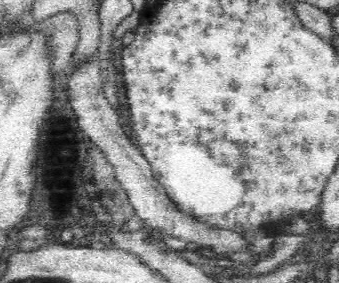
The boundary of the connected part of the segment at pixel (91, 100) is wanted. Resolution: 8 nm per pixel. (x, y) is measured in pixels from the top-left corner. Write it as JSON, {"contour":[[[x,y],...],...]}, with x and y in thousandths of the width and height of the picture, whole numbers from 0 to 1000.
{"contour":[[[292,177],[274,216],[245,216],[233,244],[215,251],[215,272],[204,279],[204,329],[215,392],[227,406],[233,456],[245,456],[251,477],[268,488],[313,544],[316,565],[336,587],[351,650],[375,675],[386,721],[398,731],[401,756],[431,795],[475,809],[499,830],[507,855],[578,859],[587,869],[614,873],[643,901],[726,887],[726,866],[708,827],[676,809],[652,809],[575,770],[569,760],[534,746],[516,721],[481,654],[472,654],[448,611],[445,583],[425,551],[419,527],[398,519],[386,488],[369,470],[369,442],[357,438],[345,396],[319,367],[304,329],[298,269],[292,258]]]}

